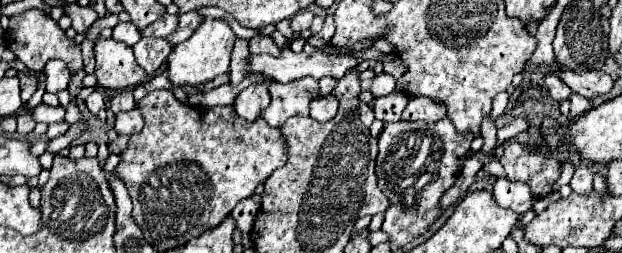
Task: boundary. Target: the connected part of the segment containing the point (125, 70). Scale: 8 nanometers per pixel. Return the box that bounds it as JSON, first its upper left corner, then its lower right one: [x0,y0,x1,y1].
[94,39,146,91]

